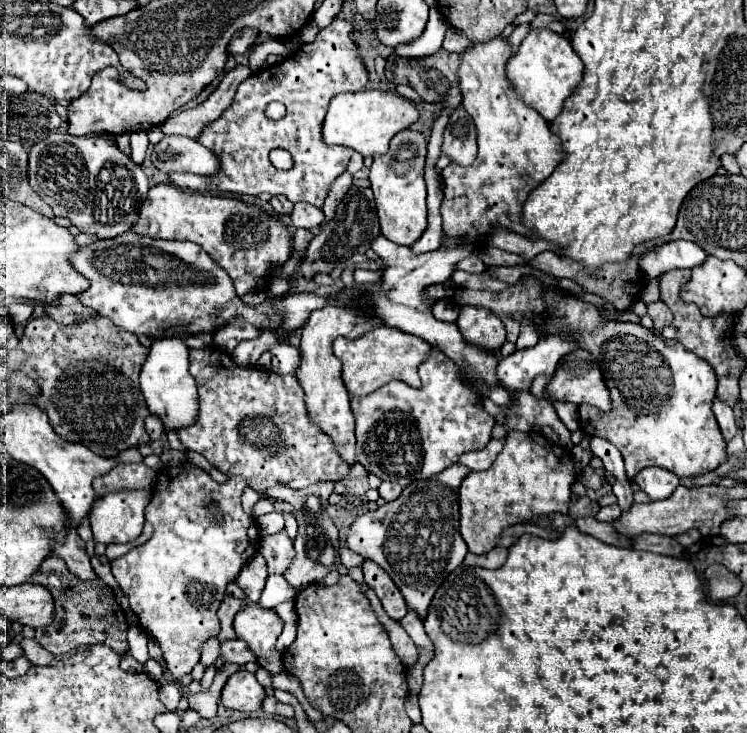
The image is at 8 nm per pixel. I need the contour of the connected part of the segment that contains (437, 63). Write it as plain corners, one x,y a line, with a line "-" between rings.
445,49
437,51
431,57
423,57
423,59
405,59
405,57
397,57
393,53
393,57
387,59
387,79
397,83
405,83
409,87
413,87
417,91
417,95
433,105
441,105
441,107
451,107
457,109
461,105
461,91
457,85
457,65
459,65
459,55
457,53
449,53

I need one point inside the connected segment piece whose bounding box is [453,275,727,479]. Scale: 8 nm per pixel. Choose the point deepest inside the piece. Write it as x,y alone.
662,394

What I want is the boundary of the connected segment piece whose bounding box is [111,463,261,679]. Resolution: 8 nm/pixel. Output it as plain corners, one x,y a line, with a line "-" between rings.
185,463
175,473
161,473
155,487
153,499
145,509
145,520
153,525
151,539
113,559
111,569
121,591
129,597
129,607
139,617
139,625
159,641
169,675
173,679
181,679
199,663
201,643
219,635
221,625
217,609
225,597
225,587
237,577
247,559
257,553
261,535
253,519
241,509
241,495
247,489
241,475
227,475
227,479
219,483
205,469

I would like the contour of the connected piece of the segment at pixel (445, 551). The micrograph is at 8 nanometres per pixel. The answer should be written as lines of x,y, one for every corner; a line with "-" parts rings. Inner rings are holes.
453,465
429,479
407,485
395,501
389,501
377,511
367,511
365,515
357,517
345,537
345,545
353,553
375,561
391,575
403,593
407,607
415,609
421,619
425,619
427,607
437,587
455,567
463,563
467,555
465,541
459,533
457,499
461,479
467,473
467,467

